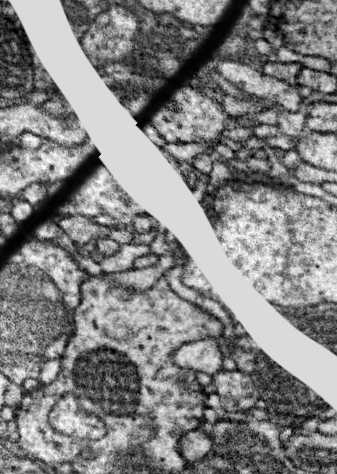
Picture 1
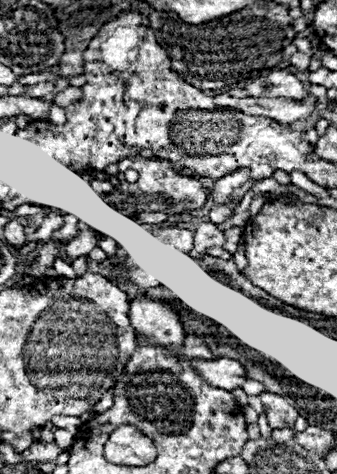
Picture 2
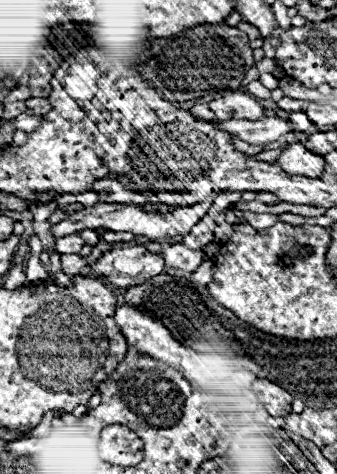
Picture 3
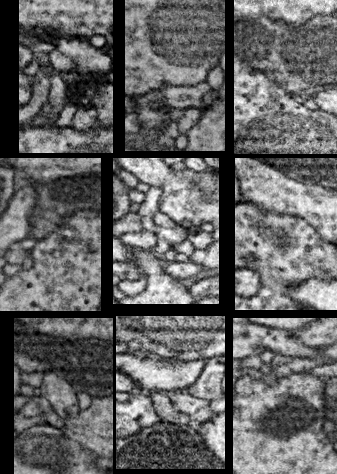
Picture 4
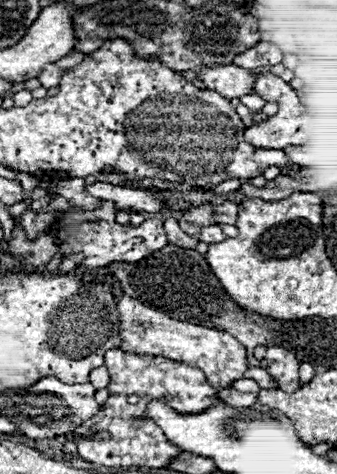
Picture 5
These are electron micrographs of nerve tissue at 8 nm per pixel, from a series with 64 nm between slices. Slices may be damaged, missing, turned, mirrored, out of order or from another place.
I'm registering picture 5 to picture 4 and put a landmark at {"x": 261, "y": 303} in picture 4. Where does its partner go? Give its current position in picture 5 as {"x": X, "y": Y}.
{"x": 149, "y": 445}

